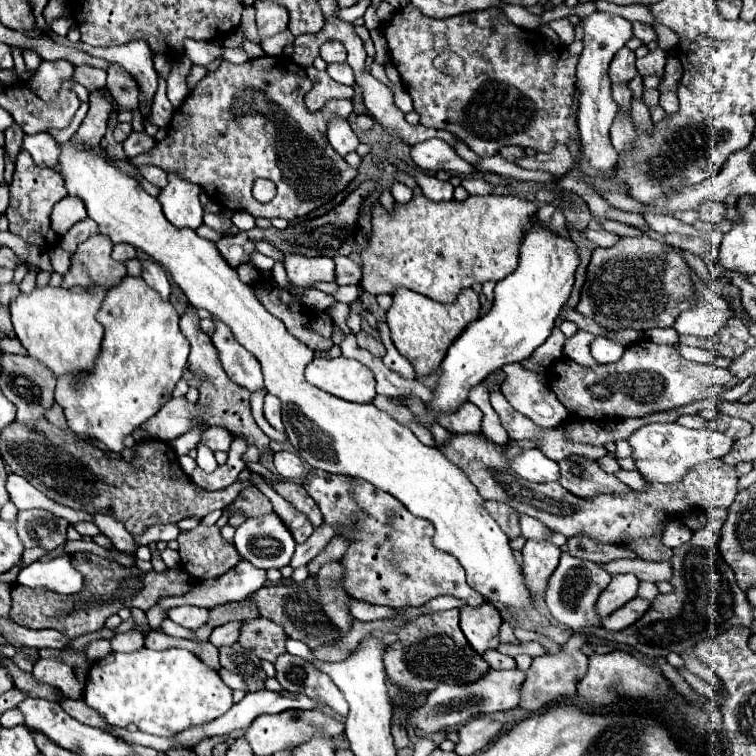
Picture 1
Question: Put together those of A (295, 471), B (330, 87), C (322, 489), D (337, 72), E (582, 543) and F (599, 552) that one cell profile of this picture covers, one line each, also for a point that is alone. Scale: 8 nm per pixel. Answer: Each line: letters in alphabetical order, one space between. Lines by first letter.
A
B
C
D
E F

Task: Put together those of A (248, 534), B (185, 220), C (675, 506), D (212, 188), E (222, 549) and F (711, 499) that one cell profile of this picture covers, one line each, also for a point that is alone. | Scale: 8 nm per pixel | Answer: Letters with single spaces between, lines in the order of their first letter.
A
B
C F
D
E

